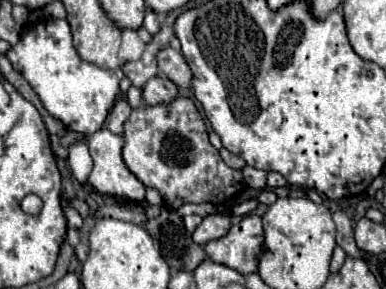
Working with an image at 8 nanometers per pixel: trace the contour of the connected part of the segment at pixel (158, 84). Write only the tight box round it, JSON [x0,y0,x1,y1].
[142,77,178,105]

